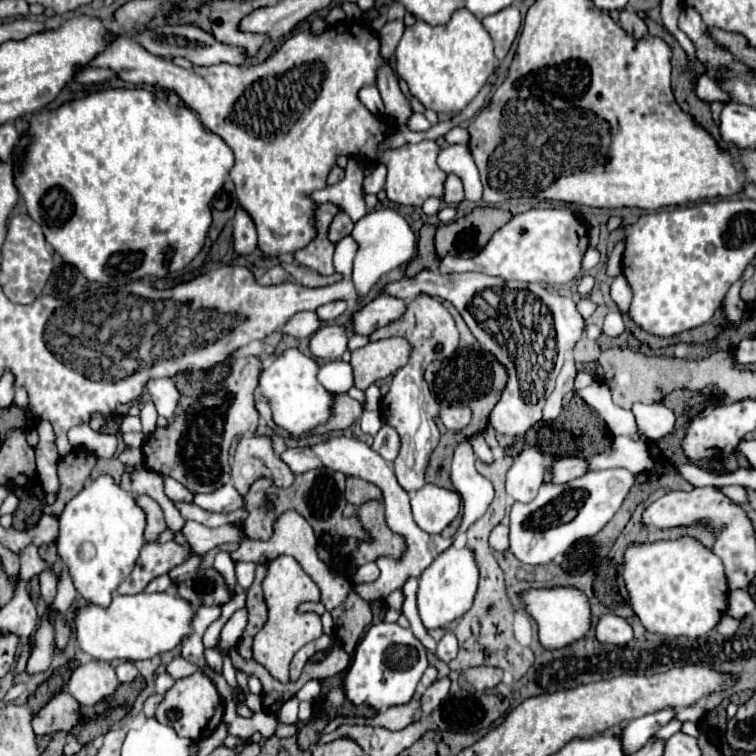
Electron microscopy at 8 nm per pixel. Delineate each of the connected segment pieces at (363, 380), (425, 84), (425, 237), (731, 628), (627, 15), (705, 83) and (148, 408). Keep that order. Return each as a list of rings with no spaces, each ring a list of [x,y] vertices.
[[[386,338],[378,342],[368,342],[364,348],[352,352],[352,368],[356,388],[366,390],[376,380],[394,374],[408,362],[410,344],[404,338]]]
[[[456,10],[450,22],[442,26],[430,26],[416,20],[416,24],[404,30],[394,58],[396,72],[406,80],[412,96],[426,108],[444,114],[458,114],[476,98],[488,76],[494,72],[496,60],[490,34],[468,10]]]
[[[430,224],[422,226],[420,238],[418,238],[418,256],[408,262],[406,276],[416,276],[420,270],[434,270],[434,272],[438,270],[440,258],[436,256],[436,250],[434,250],[434,232],[436,232],[436,226],[430,226]]]
[[[724,614],[716,628],[718,628],[718,632],[720,632],[720,634],[724,634],[724,636],[732,636],[732,634],[738,630],[738,626],[740,626],[740,620],[736,620],[736,618],[732,618],[732,616]]]
[[[630,8],[620,10],[620,26],[622,26],[628,34],[632,34],[632,36],[636,36],[636,38],[642,38],[642,36],[648,34],[644,20],[642,20],[634,10],[630,10]]]
[[[702,76],[702,78],[698,80],[696,94],[698,94],[700,100],[706,100],[706,102],[716,102],[716,100],[726,102],[726,100],[728,100],[728,94],[726,94],[724,90],[720,90],[720,88],[716,86],[716,82],[710,80],[708,76]]]
[[[146,398],[142,402],[142,410],[140,410],[140,418],[142,418],[142,432],[144,434],[152,434],[154,428],[156,428],[156,418],[158,418],[158,412],[154,408],[154,402],[150,398]]]

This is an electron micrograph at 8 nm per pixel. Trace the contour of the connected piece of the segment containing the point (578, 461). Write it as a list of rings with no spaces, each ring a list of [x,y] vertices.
[[[546,456],[546,462],[552,464],[552,482],[556,482],[556,484],[566,484],[566,482],[588,472],[584,458],[572,456],[572,458],[560,458],[556,462],[550,462],[550,460],[554,460],[554,458]]]

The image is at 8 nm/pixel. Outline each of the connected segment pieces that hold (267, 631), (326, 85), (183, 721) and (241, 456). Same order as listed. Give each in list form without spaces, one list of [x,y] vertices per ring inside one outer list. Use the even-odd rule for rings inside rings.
[[[280,556],[266,564],[268,572],[262,580],[264,598],[268,604],[268,622],[254,638],[254,660],[268,668],[268,672],[280,682],[288,682],[288,666],[292,656],[314,638],[322,636],[322,622],[318,614],[298,614],[296,608],[300,602],[318,602],[320,590],[316,582],[302,570],[302,566],[290,558]]]
[[[346,22],[328,28],[322,36],[314,36],[310,30],[302,30],[284,40],[284,44],[262,64],[240,68],[230,64],[218,66],[194,66],[184,70],[172,60],[160,58],[144,50],[130,36],[116,38],[106,52],[90,62],[90,68],[112,68],[124,82],[130,84],[154,84],[166,90],[174,90],[202,120],[202,124],[222,136],[222,140],[232,148],[236,164],[230,170],[230,180],[236,186],[236,198],[240,208],[254,220],[258,232],[258,250],[264,256],[276,258],[286,252],[302,250],[316,238],[316,210],[318,204],[310,198],[314,190],[326,188],[330,170],[336,166],[340,154],[348,158],[362,158],[366,164],[382,162],[388,170],[386,174],[386,194],[388,200],[420,208],[426,198],[442,198],[446,174],[438,168],[436,156],[440,144],[434,140],[422,140],[420,144],[404,144],[402,150],[378,150],[378,144],[388,138],[394,128],[368,108],[364,108],[356,96],[360,88],[376,84],[376,68],[382,64],[380,42],[376,34],[362,24]]]
[[[194,672],[186,678],[176,680],[176,684],[164,694],[164,700],[156,708],[156,720],[162,724],[172,726],[178,734],[190,738],[190,740],[202,740],[218,728],[224,714],[224,702],[218,696],[218,690],[214,682],[204,676],[202,672]]]
[[[256,436],[240,438],[232,464],[232,482],[240,496],[244,496],[258,478],[272,478],[272,472],[264,462],[266,460],[264,450],[268,448],[272,448],[268,438],[256,438]],[[252,454],[258,454],[258,458],[254,458]]]

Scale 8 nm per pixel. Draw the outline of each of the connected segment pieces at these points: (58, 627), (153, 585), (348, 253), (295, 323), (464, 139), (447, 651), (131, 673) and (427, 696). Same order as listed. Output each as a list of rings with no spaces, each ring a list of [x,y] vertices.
[[[52,614],[52,622],[54,622],[54,644],[58,646],[58,648],[64,648],[66,646],[66,642],[70,640],[70,628],[66,626],[66,622],[64,622],[64,618],[62,618],[62,614]]]
[[[158,576],[158,578],[154,578],[148,586],[146,586],[146,592],[166,592],[168,588],[170,588],[170,584],[172,584],[172,580],[170,580],[170,576]]]
[[[346,236],[336,244],[334,268],[336,268],[336,272],[344,274],[344,278],[350,278],[350,260],[354,260],[356,250],[358,250],[358,246],[352,236]]]
[[[302,312],[302,314],[294,314],[294,318],[290,318],[286,326],[282,326],[282,334],[290,334],[294,338],[308,338],[318,330],[318,326],[320,320],[314,312]]]
[[[452,128],[448,134],[446,134],[446,142],[448,144],[468,144],[470,140],[470,134],[466,128]]]
[[[446,632],[440,640],[438,640],[438,646],[436,646],[436,658],[442,660],[442,662],[450,662],[454,660],[458,654],[458,642],[456,642],[456,636],[452,632]]]
[[[122,662],[118,668],[116,668],[116,676],[120,682],[132,682],[136,676],[138,676],[138,670],[134,668],[132,662]]]
[[[438,678],[434,684],[430,684],[422,696],[422,710],[424,714],[430,714],[433,710],[440,707],[442,703],[449,697],[450,678]]]

